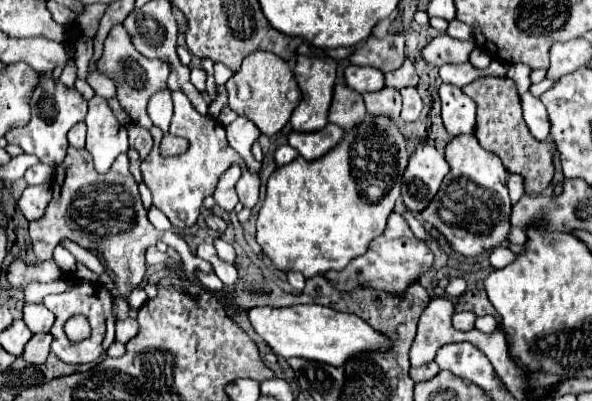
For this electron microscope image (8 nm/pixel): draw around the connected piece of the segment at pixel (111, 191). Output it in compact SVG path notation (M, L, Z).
M72 149L66 155L66 161L56 169L56 177L52 183L54 197L50 205L46 207L46 213L30 221L30 239L38 261L52 259L54 247L62 239L72 239L84 249L98 249L104 259L108 261L110 269L116 275L116 283L122 293L128 293L132 285L140 285L146 265L144 265L144 253L150 245L156 245L158 241L164 241L166 245L174 247L182 255L182 263L186 267L188 277L196 279L196 271L202 273L214 273L212 265L204 259L198 259L186 245L184 239L180 239L174 231L156 231L152 223L146 217L146 209L140 201L138 183L132 177L128 169L128 155L122 153L112 163L110 171L100 175L94 169L94 161L86 149Z

